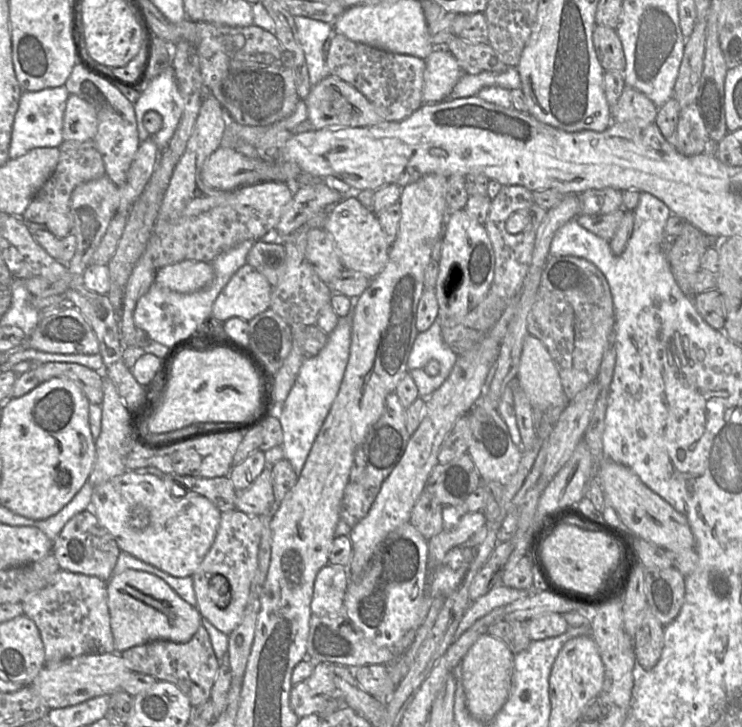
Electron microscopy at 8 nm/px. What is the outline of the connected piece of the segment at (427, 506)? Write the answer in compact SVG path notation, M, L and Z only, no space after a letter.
M429 491L421 492L410 516L410 523L429 540L443 529L442 523L443 505Z

